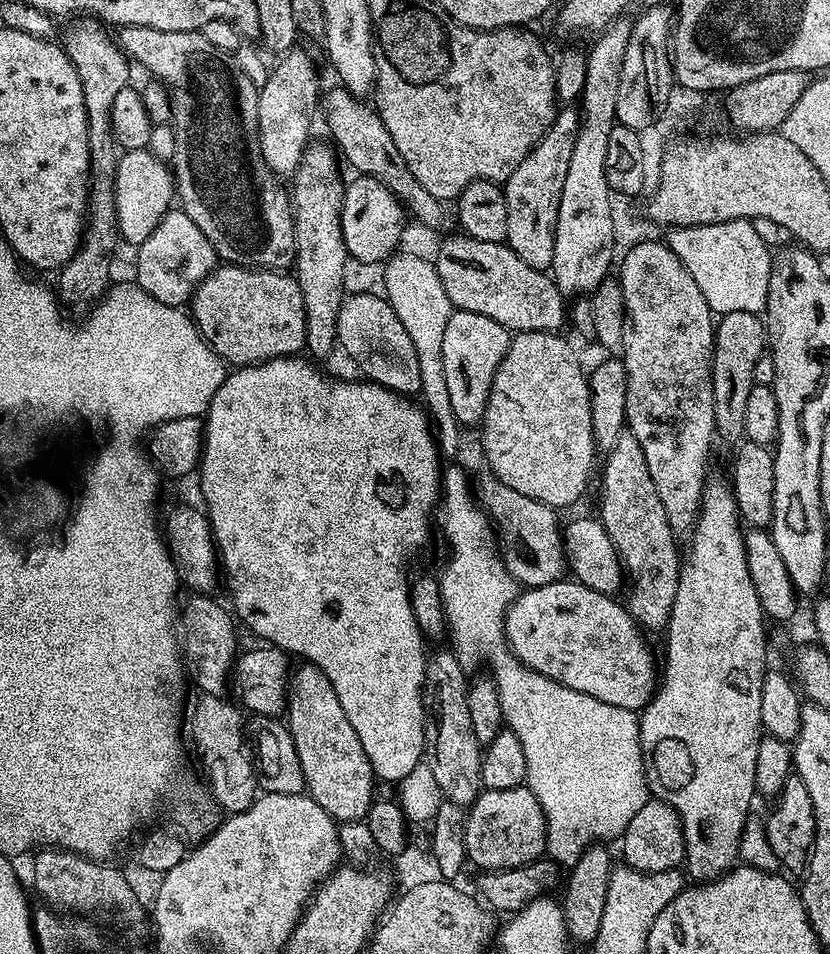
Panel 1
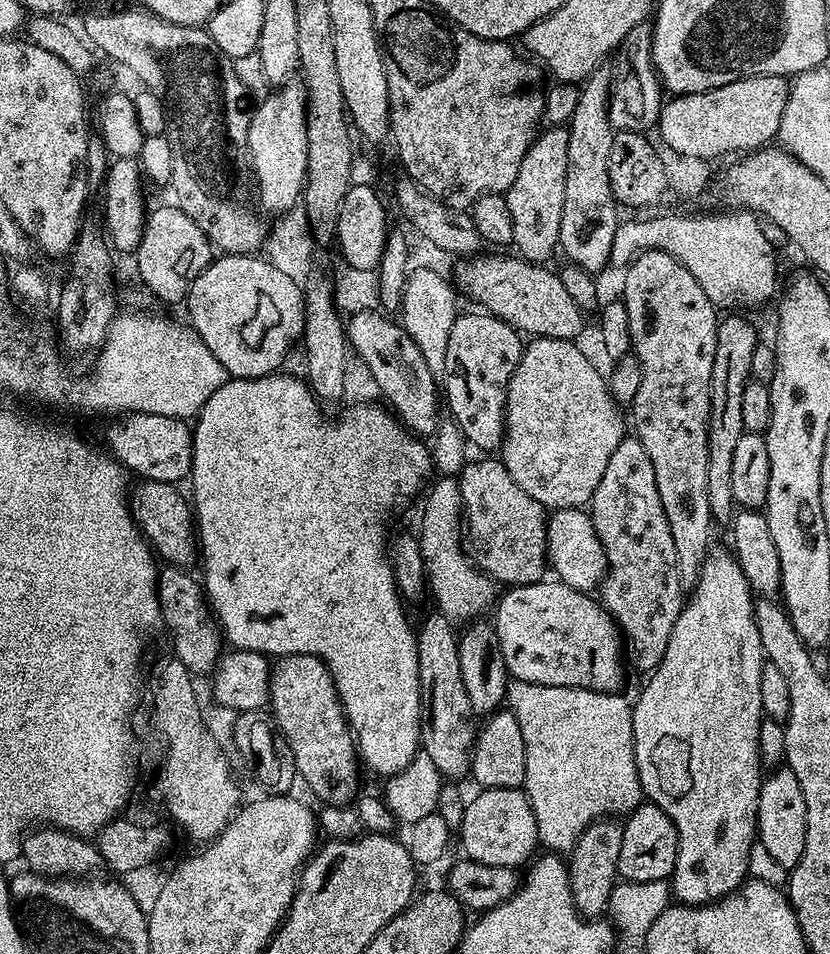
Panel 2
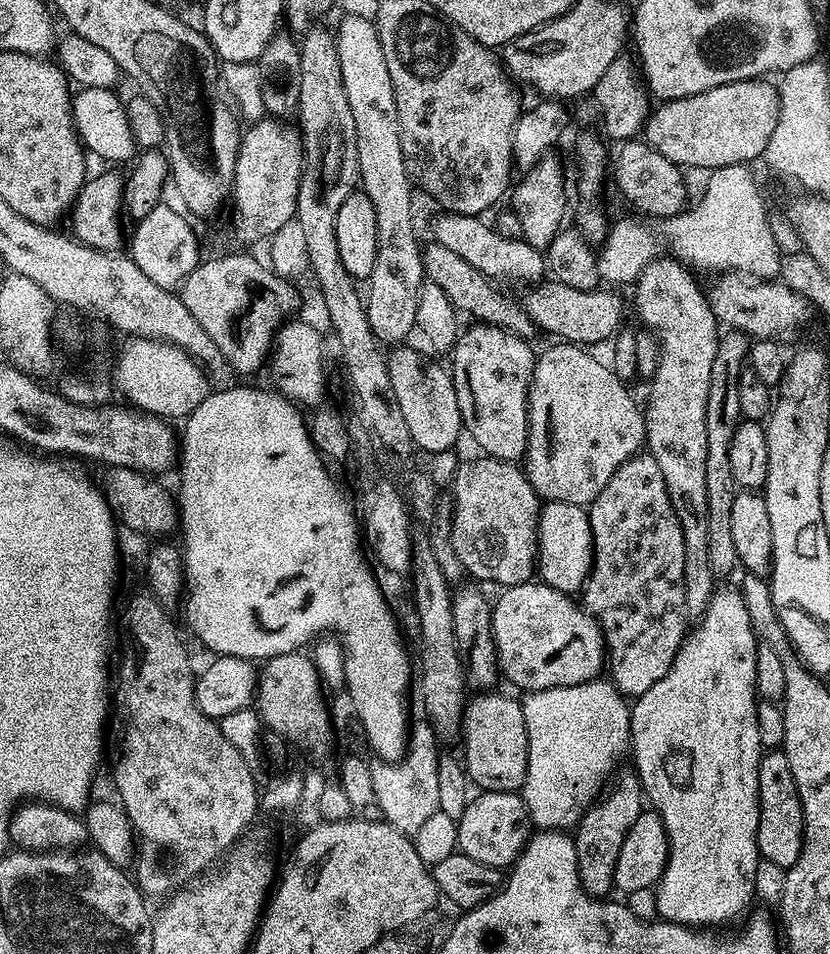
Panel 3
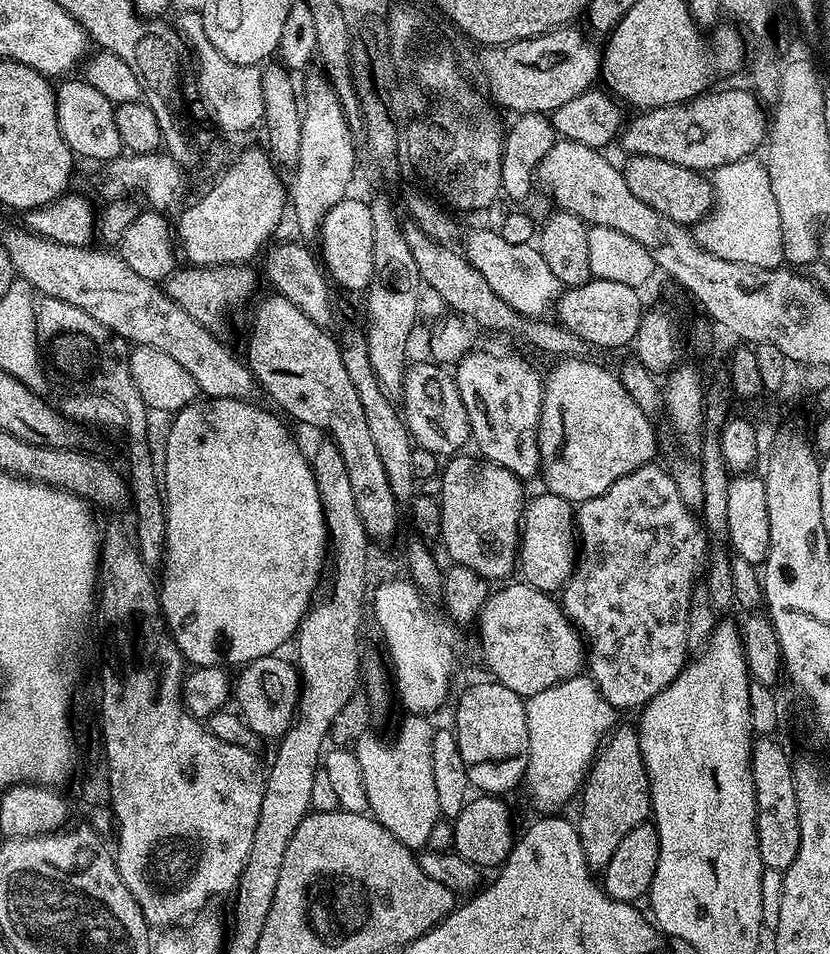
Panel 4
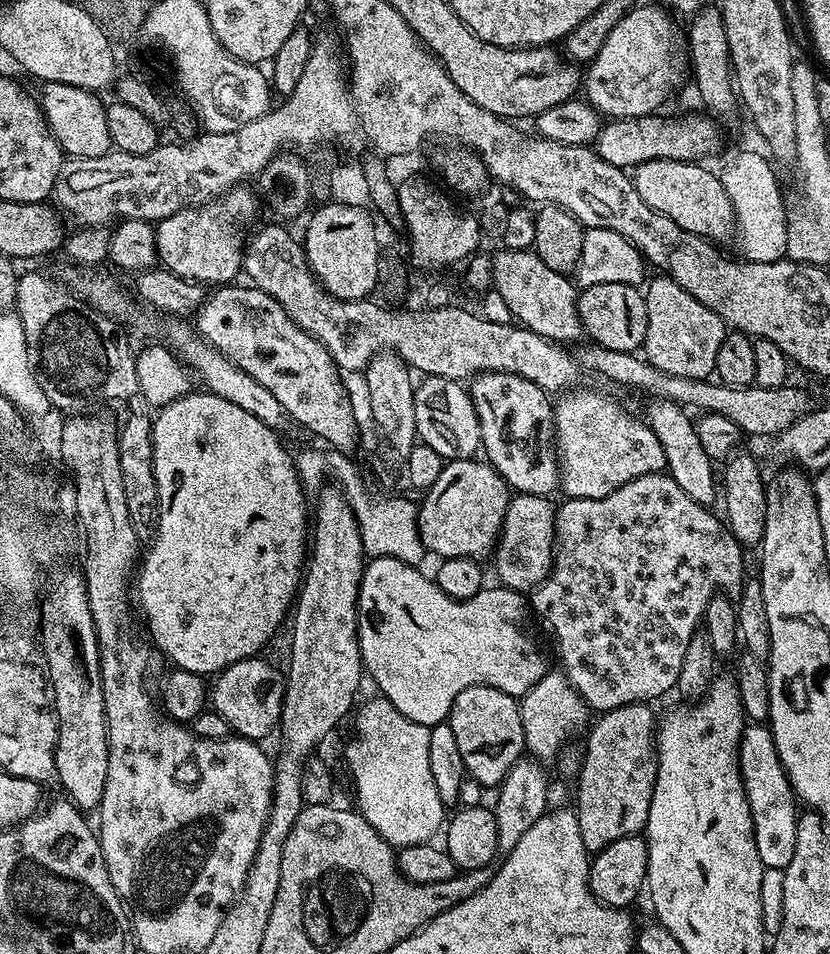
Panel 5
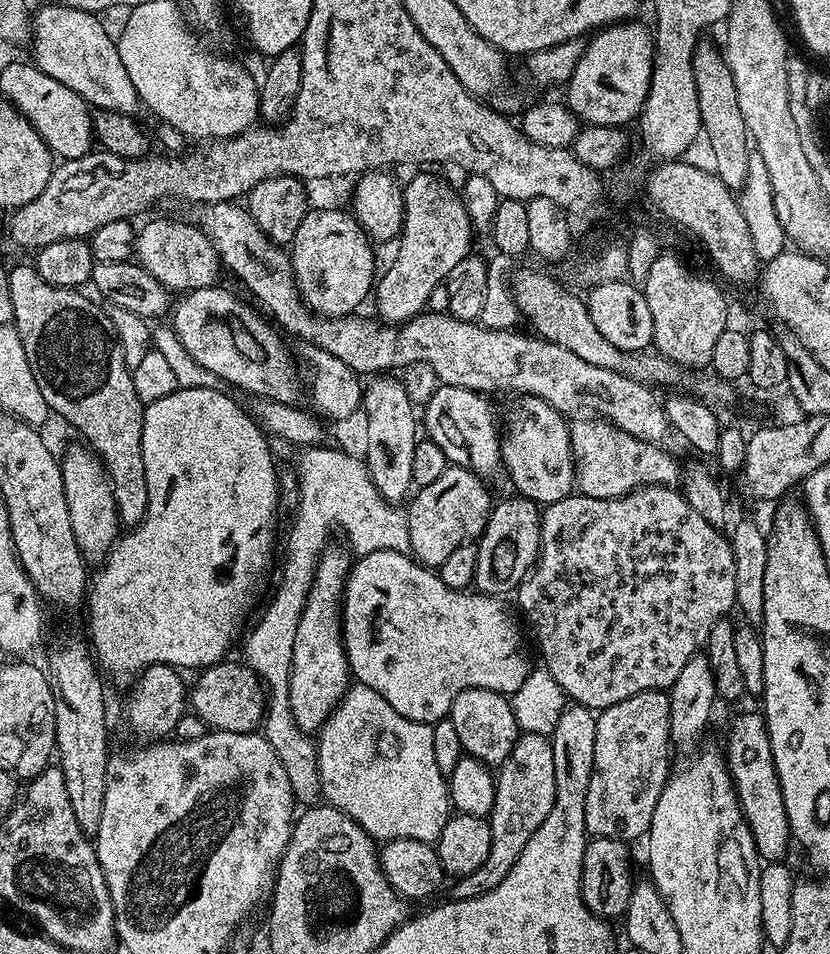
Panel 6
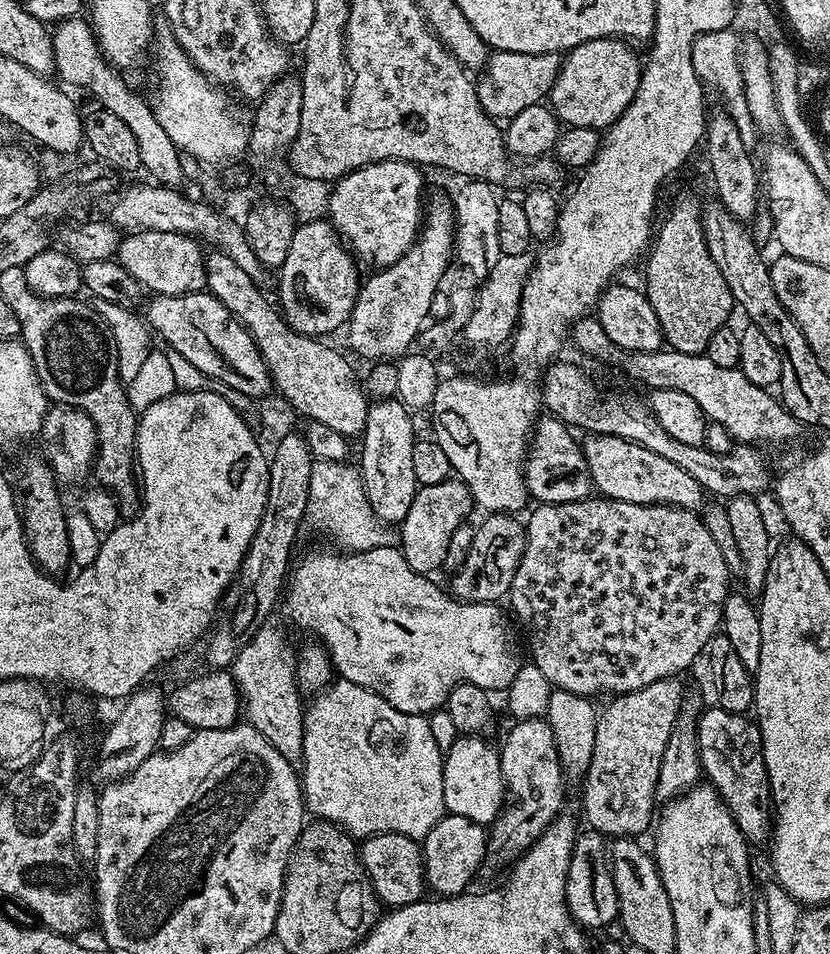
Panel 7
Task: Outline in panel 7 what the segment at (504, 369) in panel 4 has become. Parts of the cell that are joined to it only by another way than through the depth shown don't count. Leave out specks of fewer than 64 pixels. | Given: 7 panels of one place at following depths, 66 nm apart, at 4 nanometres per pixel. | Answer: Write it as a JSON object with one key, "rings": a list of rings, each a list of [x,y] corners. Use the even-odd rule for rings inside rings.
{"rings":[[[551,414],[541,415],[532,430],[528,455],[524,462],[524,477],[529,497],[542,504],[565,504],[589,499],[594,489],[588,473],[581,441],[571,436],[569,425]]]}

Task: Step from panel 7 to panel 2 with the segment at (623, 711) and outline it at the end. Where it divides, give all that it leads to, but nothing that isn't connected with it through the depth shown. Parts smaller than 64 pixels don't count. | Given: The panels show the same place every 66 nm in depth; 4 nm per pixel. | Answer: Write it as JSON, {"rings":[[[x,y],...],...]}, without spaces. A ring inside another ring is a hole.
{"rings":[[[605,818],[589,824],[588,829],[579,836],[576,845],[566,856],[572,901],[580,915],[585,918],[600,918],[607,913],[610,894],[615,890],[618,883],[616,871],[618,870],[618,850],[622,850],[622,827],[616,823],[615,819]]]}

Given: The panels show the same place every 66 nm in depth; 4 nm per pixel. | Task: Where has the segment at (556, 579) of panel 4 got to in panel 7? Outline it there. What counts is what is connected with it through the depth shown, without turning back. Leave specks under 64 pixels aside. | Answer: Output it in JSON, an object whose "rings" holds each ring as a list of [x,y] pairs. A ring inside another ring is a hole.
{"rings":[[[493,512],[483,517],[481,524],[475,525],[474,542],[470,542],[470,550],[460,567],[455,569],[452,580],[451,595],[463,602],[500,602],[511,593],[512,583],[524,553],[526,528],[516,521],[515,515],[506,512]]]}

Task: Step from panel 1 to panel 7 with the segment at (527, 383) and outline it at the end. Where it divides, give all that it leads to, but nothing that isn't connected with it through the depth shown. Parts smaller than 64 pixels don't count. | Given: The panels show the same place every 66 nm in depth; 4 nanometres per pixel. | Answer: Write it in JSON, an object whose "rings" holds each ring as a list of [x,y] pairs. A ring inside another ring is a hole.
{"rings":[[[592,434],[587,438],[589,440],[585,439],[582,444],[584,457],[593,489],[601,497],[635,504],[669,504],[689,510],[699,509],[705,503],[704,488],[694,482],[694,478],[690,478],[682,466],[654,454],[654,450],[646,450],[646,446],[632,444],[617,436]]]}

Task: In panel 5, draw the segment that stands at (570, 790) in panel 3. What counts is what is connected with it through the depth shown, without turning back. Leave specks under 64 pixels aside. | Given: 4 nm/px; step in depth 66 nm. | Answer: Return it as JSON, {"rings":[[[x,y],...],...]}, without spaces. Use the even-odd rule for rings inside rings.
{"rings":[[[563,674],[542,677],[520,700],[522,730],[527,751],[541,762],[555,761],[560,756],[564,743],[589,723],[590,709],[576,688]]]}

